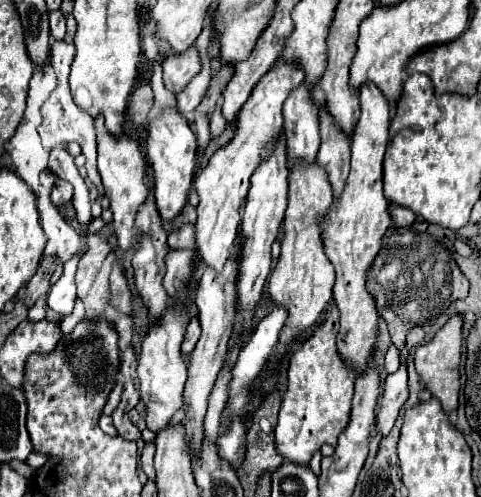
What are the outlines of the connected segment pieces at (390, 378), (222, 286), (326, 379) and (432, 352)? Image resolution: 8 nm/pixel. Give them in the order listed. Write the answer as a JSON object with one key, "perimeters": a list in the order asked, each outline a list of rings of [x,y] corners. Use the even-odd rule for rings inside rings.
{"perimeters":[[[[407,352],[401,354],[401,366],[397,372],[387,374],[383,382],[383,396],[379,402],[379,412],[377,412],[377,432],[381,436],[387,436],[403,408],[403,404],[409,398],[407,392],[407,366],[405,366]]],[[[229,262],[225,264],[225,270],[221,274],[213,274],[213,270],[205,268],[201,282],[199,282],[199,292],[197,292],[197,312],[201,318],[203,334],[199,342],[195,344],[193,352],[185,356],[187,360],[187,370],[189,370],[189,380],[183,390],[183,406],[185,406],[185,418],[183,418],[183,428],[185,428],[185,442],[187,442],[187,452],[191,460],[197,458],[199,448],[201,448],[201,438],[203,438],[203,418],[207,412],[207,398],[209,392],[217,380],[217,374],[221,370],[221,358],[225,356],[227,342],[229,342],[229,318],[231,314],[231,302],[233,302],[233,266]]],[[[337,306],[327,310],[327,320],[321,324],[305,346],[299,346],[289,360],[289,376],[287,376],[287,390],[279,410],[279,422],[275,426],[275,446],[277,452],[297,466],[309,466],[313,454],[323,444],[337,444],[337,436],[349,422],[351,398],[353,398],[353,384],[355,372],[349,370],[335,346],[337,338],[337,322],[339,312]]],[[[451,316],[449,322],[433,336],[431,342],[415,348],[415,370],[425,384],[425,388],[431,392],[433,398],[437,398],[447,414],[457,410],[457,398],[459,398],[459,360],[461,360],[461,318]]]]}

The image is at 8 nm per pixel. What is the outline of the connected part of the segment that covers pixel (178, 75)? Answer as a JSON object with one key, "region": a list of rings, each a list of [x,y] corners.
{"region":[[[191,46],[181,54],[169,52],[163,62],[165,88],[171,90],[173,94],[183,92],[183,88],[191,82],[191,78],[195,78],[201,72],[201,68],[203,68],[203,58],[195,46]]]}

